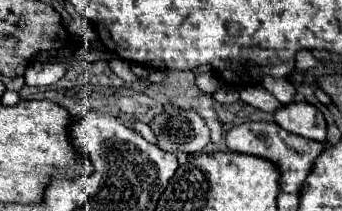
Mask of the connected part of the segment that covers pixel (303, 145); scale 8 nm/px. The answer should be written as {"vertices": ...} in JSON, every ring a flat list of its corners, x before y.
{"vertices":[[252,121,252,123,244,123,244,125,230,129,230,133,226,135,226,145,234,153,254,155,254,157,262,157,262,159,272,161,280,171,280,189,284,193,300,193,300,187,314,165,314,159,324,149,324,145,318,141,302,139,300,135,284,131,276,123,266,123,266,121]]}

